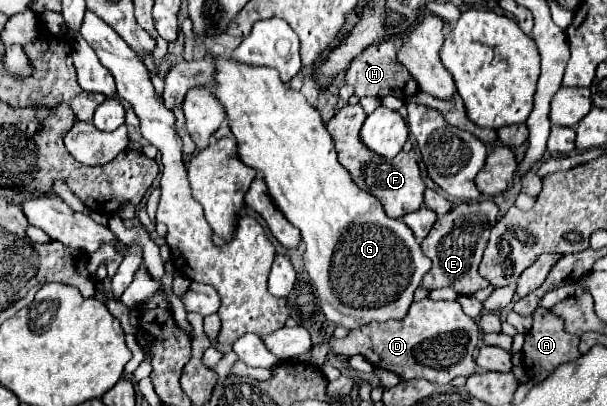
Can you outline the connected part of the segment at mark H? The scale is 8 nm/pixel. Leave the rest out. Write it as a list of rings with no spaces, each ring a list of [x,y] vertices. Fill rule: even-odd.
[[[399,37],[373,43],[351,63],[349,71],[345,73],[345,79],[349,85],[355,87],[357,97],[379,97],[381,99],[385,95],[395,95],[399,99],[407,99],[419,91],[415,79],[397,61],[397,49],[401,47],[401,43],[403,41]]]

